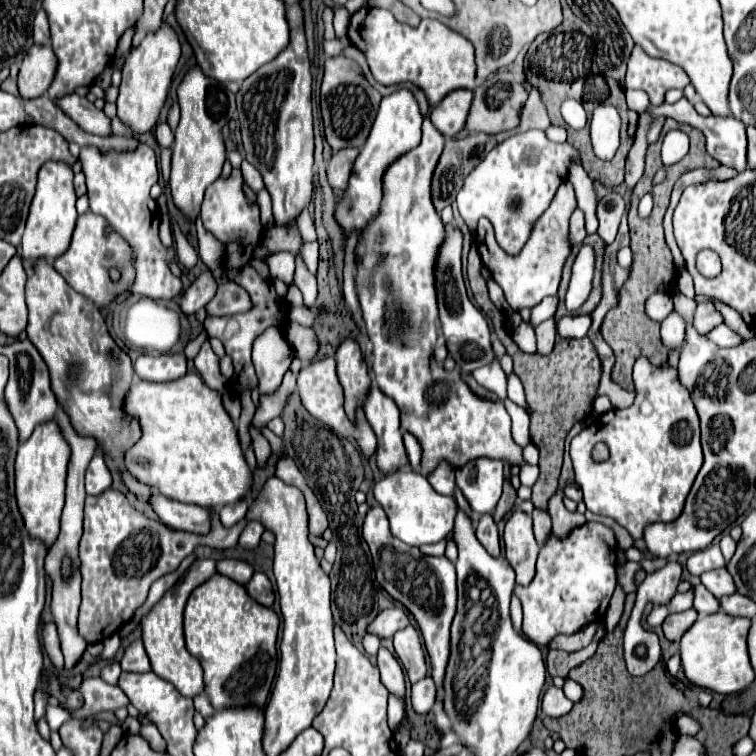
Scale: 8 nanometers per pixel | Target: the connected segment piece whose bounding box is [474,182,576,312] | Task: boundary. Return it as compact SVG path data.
M564 182L558 188L550 208L534 224L532 236L518 256L508 256L502 248L498 248L491 222L487 218L479 220L474 236L478 252L486 262L486 268L490 270L492 266L492 278L504 290L506 302L514 312L520 308L534 308L544 296L557 294L562 280L562 268L572 252L572 244L568 244L568 218L572 216L572 210L576 210L574 188L570 182Z

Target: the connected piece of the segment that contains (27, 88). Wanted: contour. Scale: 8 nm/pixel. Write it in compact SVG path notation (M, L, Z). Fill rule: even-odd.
M32 44L22 60L18 74L18 90L22 98L38 98L42 96L56 76L56 56L50 46Z

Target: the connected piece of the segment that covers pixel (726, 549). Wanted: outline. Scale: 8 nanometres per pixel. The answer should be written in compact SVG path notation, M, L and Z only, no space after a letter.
M724 534L724 538L720 540L720 548L722 548L722 554L724 554L726 562L730 562L732 554L736 552L736 542L732 540L732 536L730 536L730 534Z

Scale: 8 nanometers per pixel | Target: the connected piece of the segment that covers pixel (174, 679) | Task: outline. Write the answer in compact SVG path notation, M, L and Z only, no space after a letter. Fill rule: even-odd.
M198 560L190 566L190 570L184 574L184 578L164 594L164 598L142 618L142 640L144 640L144 648L148 652L152 670L156 676L160 676L162 680L174 684L174 688L188 698L196 698L200 694L204 694L204 678L202 678L202 666L200 662L190 656L190 652L186 650L184 644L184 626L182 626L182 616L184 616L184 606L186 600L190 596L190 592L200 586L204 580L208 580L210 576L214 576L216 570L216 560Z

